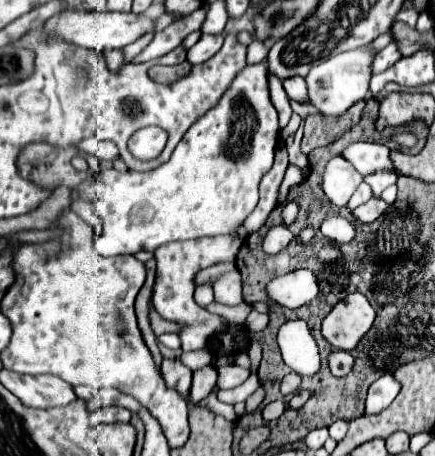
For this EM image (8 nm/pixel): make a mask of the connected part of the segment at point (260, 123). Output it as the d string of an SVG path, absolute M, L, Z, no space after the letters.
M261 61L257 65L247 65L237 77L235 81L229 85L229 89L225 91L225 95L219 99L219 103L209 109L203 117L197 119L197 123L193 123L189 127L189 131L183 135L183 139L179 141L179 145L175 147L171 159L163 165L159 165L153 171L131 171L127 169L125 173L117 171L117 169L103 169L101 173L93 173L89 175L77 189L81 195L85 195L87 199L93 201L97 215L103 221L103 235L97 239L97 249L101 255L111 257L111 255L125 255L125 253L139 253L139 251L155 251L157 247L161 247L163 243L171 243L171 241L187 241L187 239L201 239L201 237L215 237L215 235L231 235L231 237L239 237L239 227L243 225L243 221L247 219L247 215L255 209L259 193L259 181L265 175L265 171L269 171L269 167L273 165L273 153L277 147L277 137L279 137L279 123L277 123L277 111L271 105L269 99L269 87L267 87L267 63Z

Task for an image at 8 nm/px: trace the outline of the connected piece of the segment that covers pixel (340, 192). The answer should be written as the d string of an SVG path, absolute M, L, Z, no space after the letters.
M341 155L333 157L323 173L323 193L335 203L337 207L343 207L349 203L355 189L365 181L365 175L355 171L351 163L347 163Z

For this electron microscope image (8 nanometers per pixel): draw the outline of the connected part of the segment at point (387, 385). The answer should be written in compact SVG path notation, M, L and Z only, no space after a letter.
M383 375L379 377L375 383L371 383L369 393L367 393L367 407L365 407L365 415L377 415L379 411L387 409L393 399L399 393L399 383L391 377L391 375Z

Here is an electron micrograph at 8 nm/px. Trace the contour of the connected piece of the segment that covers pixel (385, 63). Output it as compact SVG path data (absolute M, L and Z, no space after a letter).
M389 43L385 49L381 49L377 55L375 55L375 63L371 63L371 73L381 73L385 71L387 67L391 67L393 63L397 63L401 57L401 53L397 51L395 43Z

